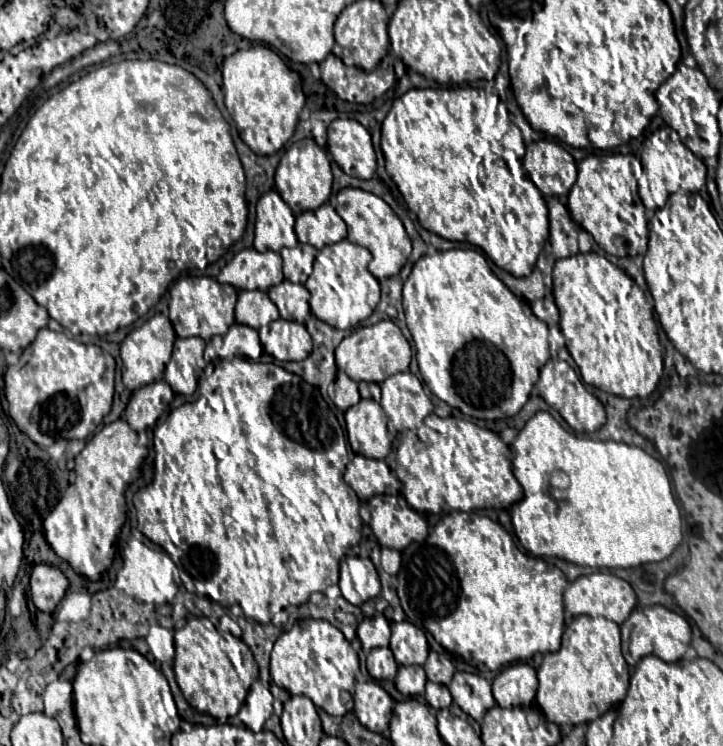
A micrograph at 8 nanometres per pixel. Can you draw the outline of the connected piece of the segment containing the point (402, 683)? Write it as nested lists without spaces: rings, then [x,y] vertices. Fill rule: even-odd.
[[[401,665],[395,677],[395,687],[409,697],[423,695],[427,683],[427,675],[421,665]]]

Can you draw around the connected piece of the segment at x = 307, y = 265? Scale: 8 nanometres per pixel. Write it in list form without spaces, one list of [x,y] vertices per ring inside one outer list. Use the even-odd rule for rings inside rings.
[[[299,243],[293,249],[281,249],[285,279],[289,279],[291,283],[305,283],[305,279],[313,271],[315,255],[317,249],[309,243]]]

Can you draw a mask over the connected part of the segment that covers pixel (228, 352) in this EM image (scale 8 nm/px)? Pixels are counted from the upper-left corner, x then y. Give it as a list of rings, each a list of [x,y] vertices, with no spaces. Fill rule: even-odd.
[[[231,325],[223,336],[214,336],[206,345],[204,359],[206,362],[216,359],[245,357],[259,361],[263,347],[259,341],[258,331],[247,325]]]

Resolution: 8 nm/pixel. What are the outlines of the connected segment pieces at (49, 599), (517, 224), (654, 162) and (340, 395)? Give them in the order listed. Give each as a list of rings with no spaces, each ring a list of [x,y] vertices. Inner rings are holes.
[[[39,563],[31,573],[31,599],[39,611],[53,613],[69,587],[69,579],[59,567]]]
[[[469,86],[413,88],[411,91],[407,91],[405,95],[401,95],[397,99],[397,105],[393,105],[391,111],[387,113],[387,117],[383,121],[383,131],[381,131],[381,149],[383,149],[383,155],[387,155],[387,173],[397,183],[407,207],[417,215],[421,227],[425,227],[427,231],[437,233],[439,237],[449,239],[449,241],[467,241],[471,245],[477,245],[501,269],[509,271],[515,277],[527,277],[527,275],[531,275],[531,271],[537,263],[537,257],[541,253],[541,247],[549,237],[549,211],[547,211],[547,203],[545,203],[541,191],[535,187],[535,183],[531,183],[531,179],[527,179],[527,171],[523,167],[523,153],[526,152],[526,143],[522,131],[516,125],[516,122],[510,120],[510,116],[511,112],[505,102],[502,102],[495,94],[487,94],[481,88]]]
[[[663,126],[659,128],[643,143],[643,153],[641,153],[641,163],[644,174],[637,180],[638,193],[643,204],[649,207],[660,209],[664,207],[670,195],[679,191],[689,191],[689,193],[699,193],[701,187],[705,185],[707,179],[707,168],[705,163],[695,157],[685,145],[683,145],[679,135],[671,127]],[[659,139],[659,141],[653,141]],[[671,141],[673,143],[671,143]],[[659,143],[659,145],[657,145]]]
[[[343,371],[337,373],[337,381],[334,381],[335,385],[335,397],[333,402],[339,409],[349,409],[353,407],[355,403],[361,401],[359,397],[359,391],[357,391],[357,383]]]

